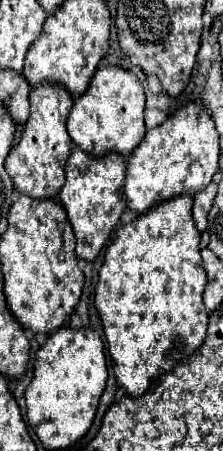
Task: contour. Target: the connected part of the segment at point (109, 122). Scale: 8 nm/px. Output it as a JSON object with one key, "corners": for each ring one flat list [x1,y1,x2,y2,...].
{"corners":[[103,66,95,72,87,92,75,98,67,120,67,130,75,146,93,158,103,158,109,152,117,152,127,158,139,146,147,132,143,110,145,94,137,76,119,66]]}

